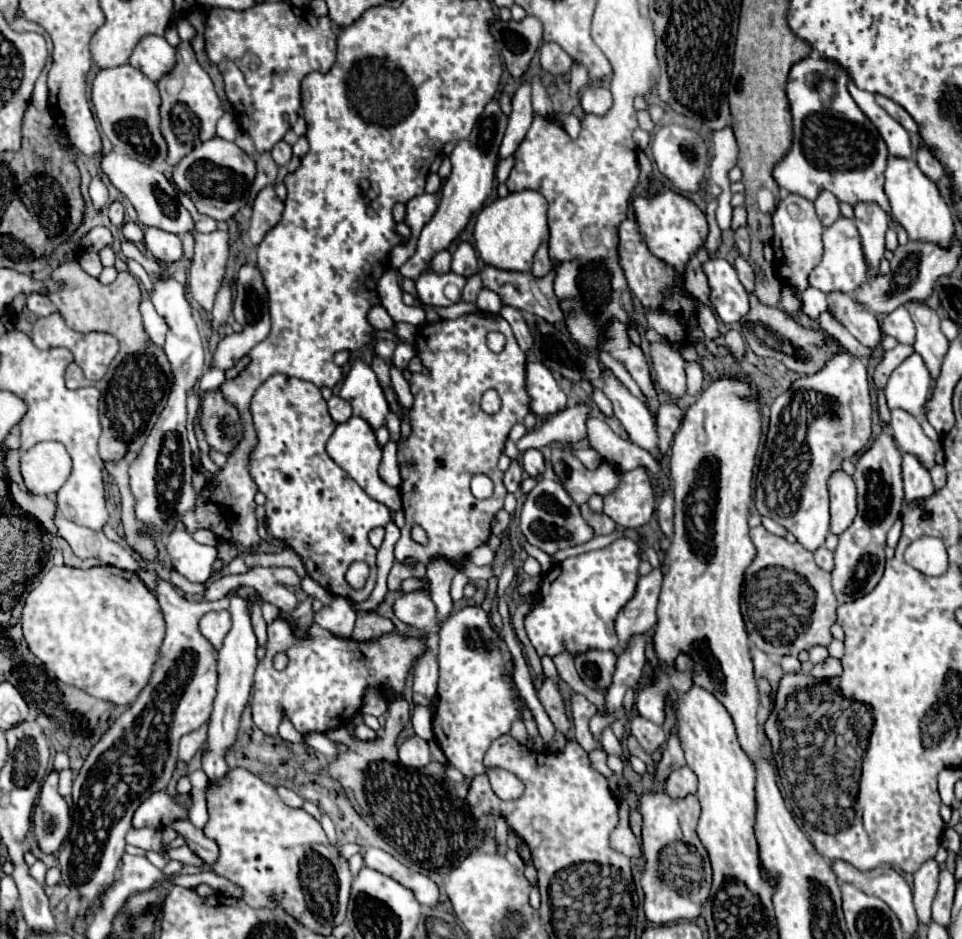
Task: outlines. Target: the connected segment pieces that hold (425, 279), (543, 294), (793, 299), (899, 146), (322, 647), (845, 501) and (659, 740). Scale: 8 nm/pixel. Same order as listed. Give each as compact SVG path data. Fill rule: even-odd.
M424 271L418 279L416 279L416 291L418 297L428 303L428 305L450 305L450 299L444 295L444 287L448 283L458 285L460 289L464 287L466 279L454 273L446 273L446 275L436 275L432 271Z
M484 267L482 271L482 283L484 287L496 291L504 305L512 305L512 307L518 307L522 311L528 311L528 313L536 313L538 317L546 319L548 323L564 323L564 311L560 311L560 299L556 299L556 293L554 293L554 283L556 279L556 271L550 269L548 275L544 277L534 277L532 273L518 273L518 271L504 271L504 269L498 269L498 267Z
M782 283L782 299L780 299L780 307L786 315L796 317L798 313L798 297L794 293L794 289L788 283Z
M848 83L848 91L852 95L852 99L856 101L856 105L864 111L864 115L874 123L874 127L880 131L882 139L888 145L888 153L896 155L896 157L910 157L912 149L910 149L910 137L908 131L904 131L904 127L892 119L876 101L874 95L868 91L858 89L854 83Z
M282 619L267 626L267 636L266 659L257 665L250 701L254 723L266 735L276 735L282 711L288 713L300 733L324 733L332 727L348 725L360 711L362 695L368 685L382 687L384 693L402 693L410 663L424 651L422 639L404 639L392 633L378 641L356 643L352 639L334 637L316 623L310 627L308 639L300 641L292 635L290 623ZM280 651L288 653L288 665L282 671L272 665Z
M834 471L828 477L828 491L830 491L830 515L832 525L830 531L840 535L846 531L856 515L856 485L854 479L846 471Z
M636 715L632 721L630 721L630 733L638 739L638 743L644 747L644 751L648 755L656 753L664 743L666 743L666 735L662 731L660 725L654 725L652 721Z

